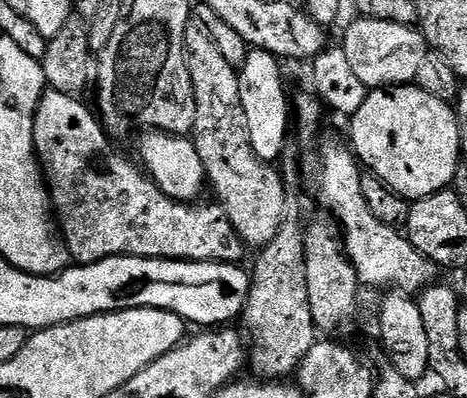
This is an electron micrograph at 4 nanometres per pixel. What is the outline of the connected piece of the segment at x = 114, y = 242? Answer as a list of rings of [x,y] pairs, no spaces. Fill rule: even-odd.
[[[46,88],[41,94],[41,99],[37,105],[37,111],[33,117],[33,148],[37,156],[37,161],[41,164],[41,169],[45,175],[45,184],[49,188],[49,200],[55,211],[56,221],[59,223],[60,233],[65,239],[69,249],[69,257],[74,263],[88,264],[98,262],[104,258],[117,258],[120,254],[126,254],[132,258],[176,258],[186,262],[232,262],[234,264],[242,261],[241,257],[247,253],[247,247],[235,232],[231,220],[226,216],[225,209],[219,204],[213,206],[201,206],[202,204],[190,204],[187,202],[177,202],[174,198],[168,198],[148,173],[143,172],[142,167],[136,161],[128,162],[111,141],[110,135],[104,126],[101,125],[98,115],[92,109],[81,103],[80,97],[63,92],[55,92]]]

